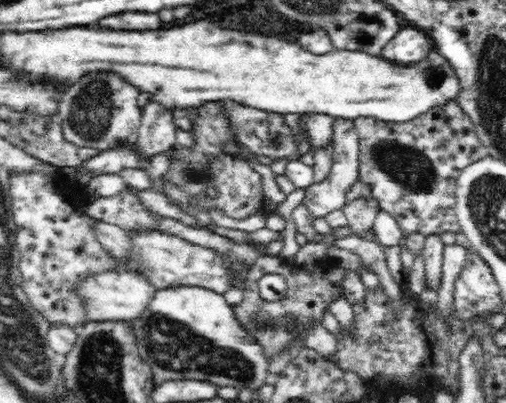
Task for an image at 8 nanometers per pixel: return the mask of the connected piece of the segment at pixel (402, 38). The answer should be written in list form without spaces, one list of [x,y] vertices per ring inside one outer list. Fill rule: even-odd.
[[[419,26],[400,27],[380,54],[385,59],[409,63],[424,60],[433,50],[428,33]]]

